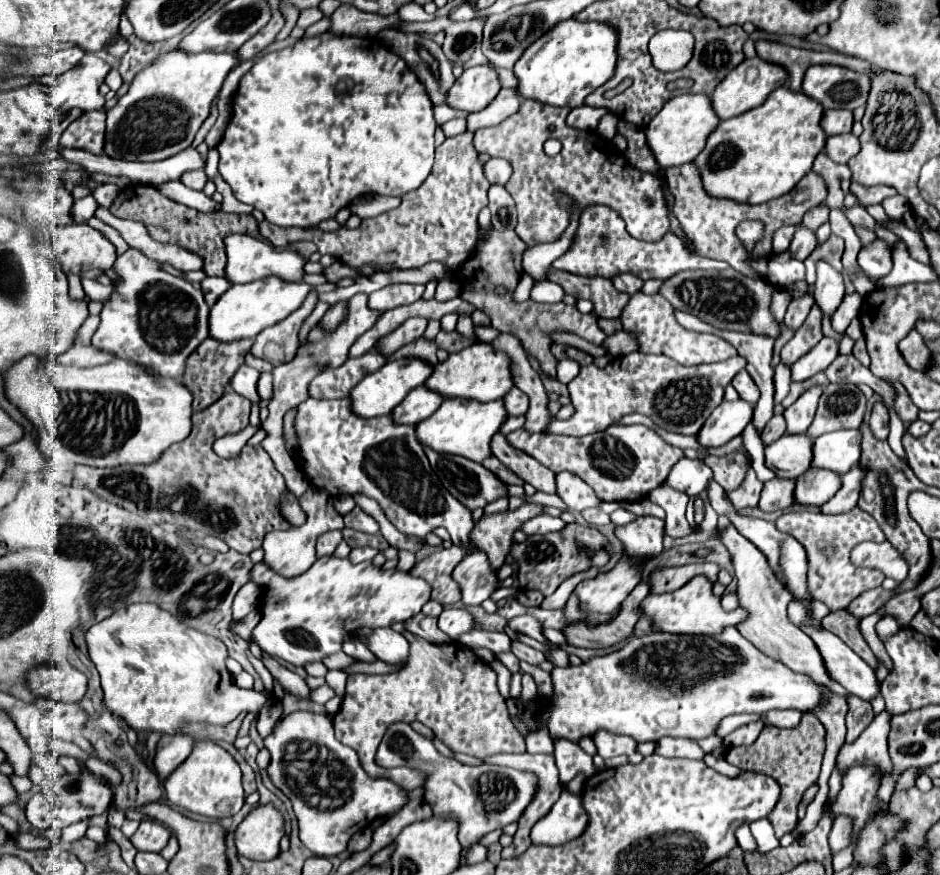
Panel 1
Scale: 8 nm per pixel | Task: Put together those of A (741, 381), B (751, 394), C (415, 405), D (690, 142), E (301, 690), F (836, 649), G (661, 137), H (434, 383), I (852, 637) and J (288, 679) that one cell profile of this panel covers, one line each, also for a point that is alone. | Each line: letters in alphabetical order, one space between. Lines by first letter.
A B
C
D G
E J
F
H
I

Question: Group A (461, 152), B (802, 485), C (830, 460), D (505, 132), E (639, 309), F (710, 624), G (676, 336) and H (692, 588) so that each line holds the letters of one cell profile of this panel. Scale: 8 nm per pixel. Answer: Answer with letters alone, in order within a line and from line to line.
A
B
C
D
E G
F H

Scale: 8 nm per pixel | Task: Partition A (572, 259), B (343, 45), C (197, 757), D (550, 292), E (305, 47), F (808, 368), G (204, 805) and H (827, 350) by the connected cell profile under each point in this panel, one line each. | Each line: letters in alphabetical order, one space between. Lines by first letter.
A
B E
C G
D
F H

